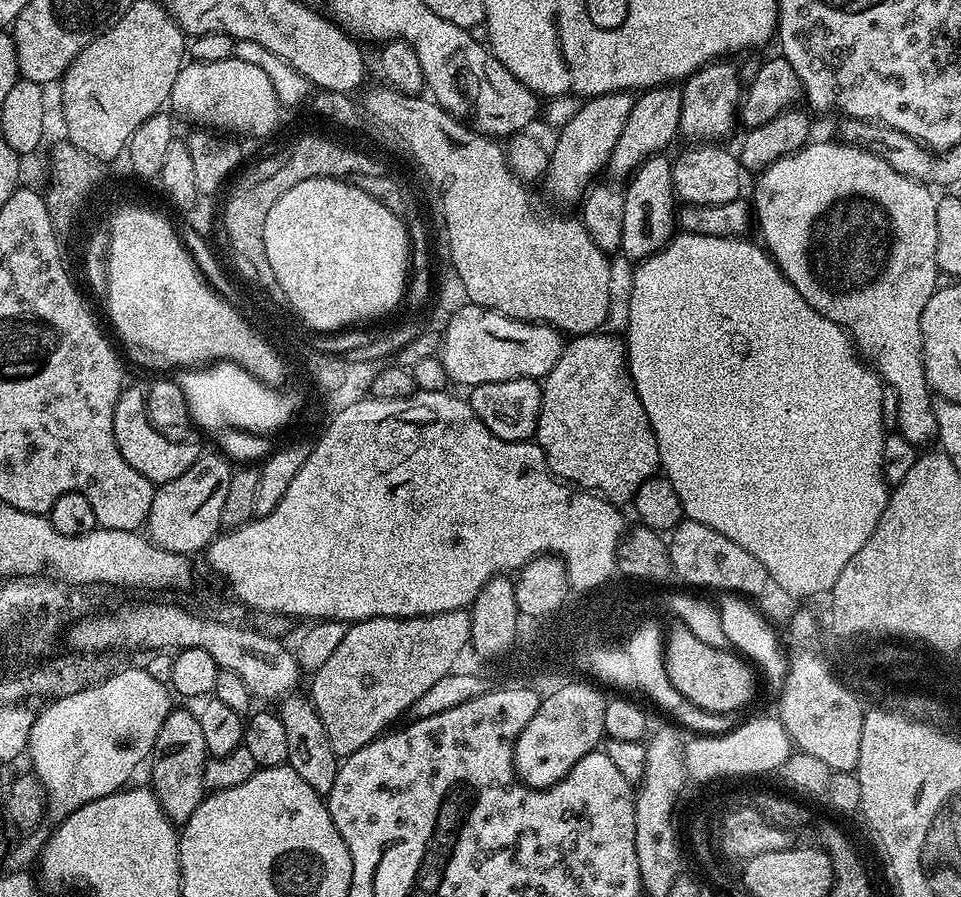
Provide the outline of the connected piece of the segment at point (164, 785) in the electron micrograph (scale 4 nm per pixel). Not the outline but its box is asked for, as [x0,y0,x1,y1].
[150,706,210,826]

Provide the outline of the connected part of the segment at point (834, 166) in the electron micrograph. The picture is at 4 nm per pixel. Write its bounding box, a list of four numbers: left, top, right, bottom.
[750,140,938,446]

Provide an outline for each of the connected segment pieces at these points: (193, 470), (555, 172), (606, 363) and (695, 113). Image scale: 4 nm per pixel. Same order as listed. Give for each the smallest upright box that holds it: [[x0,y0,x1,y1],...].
[[146,451,234,554],[542,90,636,201],[534,330,660,506],[679,58,742,142]]

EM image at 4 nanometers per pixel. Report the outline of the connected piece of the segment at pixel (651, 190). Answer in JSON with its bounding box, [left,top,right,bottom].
[620,154,678,262]

